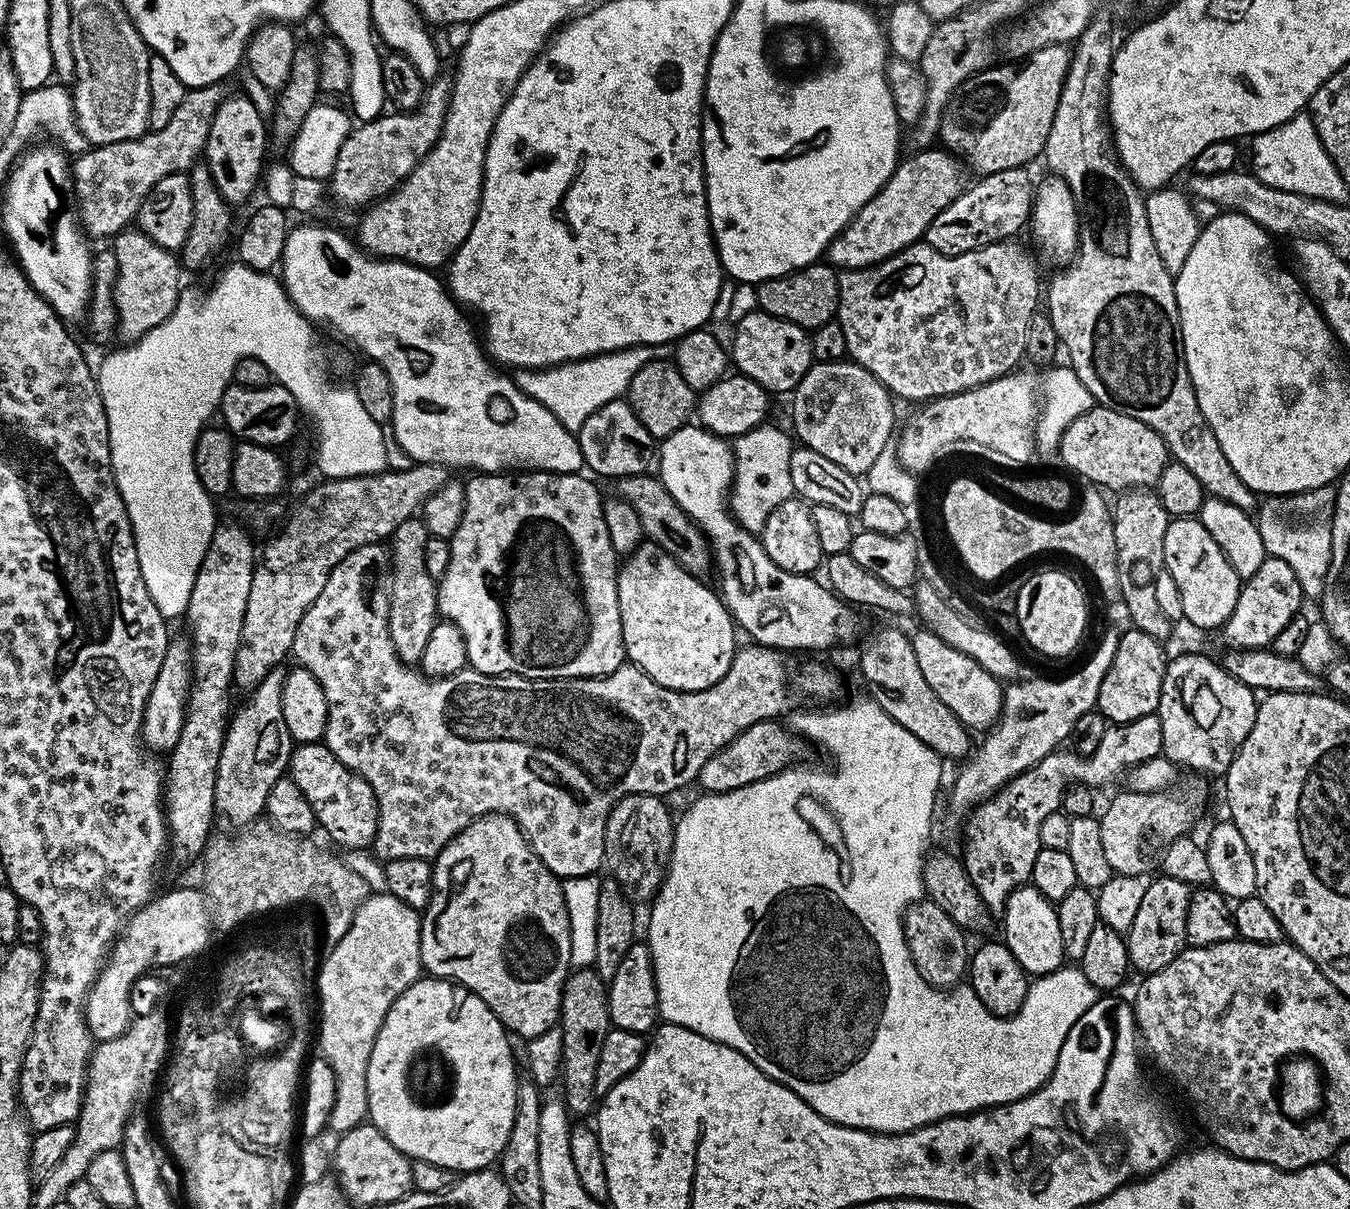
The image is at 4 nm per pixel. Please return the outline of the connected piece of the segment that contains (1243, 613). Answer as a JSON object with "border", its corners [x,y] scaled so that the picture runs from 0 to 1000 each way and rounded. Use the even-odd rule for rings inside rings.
{"border":[[[939,459],[932,468],[925,480],[921,481],[917,498],[914,501],[914,508],[905,518],[905,524],[910,529],[913,537],[938,536],[942,533],[944,528],[953,519],[956,511],[964,509],[963,499],[967,499],[967,494],[964,485],[961,485],[961,477],[956,471],[950,462]]]}

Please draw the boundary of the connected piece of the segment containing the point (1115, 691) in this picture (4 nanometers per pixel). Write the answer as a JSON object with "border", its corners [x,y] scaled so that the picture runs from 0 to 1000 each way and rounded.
{"border":[[[836,519],[835,522],[829,524],[825,548],[822,548],[819,561],[816,561],[816,567],[812,578],[812,586],[818,591],[818,595],[824,600],[836,599],[847,592],[854,591],[861,574],[861,561],[864,548],[863,533],[852,528],[852,524],[846,524],[846,521],[842,519]]]}

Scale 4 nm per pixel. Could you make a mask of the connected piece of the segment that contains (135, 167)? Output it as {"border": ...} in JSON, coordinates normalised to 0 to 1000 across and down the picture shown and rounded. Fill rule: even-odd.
{"border":[[[165,69],[154,69],[152,73],[144,73],[137,75],[132,91],[129,91],[129,98],[123,101],[123,104],[114,106],[107,110],[101,116],[84,117],[84,119],[72,119],[66,122],[64,126],[57,128],[52,136],[52,156],[56,158],[56,169],[59,179],[59,187],[66,196],[80,195],[84,197],[93,191],[104,176],[104,167],[110,161],[115,152],[120,151],[130,142],[139,142],[146,135],[151,124],[154,113],[154,105],[166,83],[167,74]]]}

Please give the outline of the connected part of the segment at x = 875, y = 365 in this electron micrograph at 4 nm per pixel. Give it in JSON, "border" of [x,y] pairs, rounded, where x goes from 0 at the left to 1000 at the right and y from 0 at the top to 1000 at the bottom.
{"border":[[[740,199],[738,202],[734,202],[733,203],[727,203],[724,207],[719,207],[716,210],[710,210],[709,212],[701,212],[701,210],[695,210],[695,207],[692,207],[686,200],[679,200],[676,202],[673,205],[669,205],[667,208],[664,208],[659,213],[656,213],[652,218],[647,218],[645,222],[629,222],[627,223],[623,224],[621,226],[622,230],[622,252],[619,257],[621,266],[624,270],[624,275],[626,277],[627,294],[630,297],[633,298],[634,300],[638,301],[641,306],[644,306],[644,309],[647,309],[647,313],[650,313],[650,316],[653,316],[658,320],[658,323],[661,325],[661,328],[666,329],[667,328],[670,331],[681,331],[681,333],[690,333],[695,330],[696,328],[706,328],[707,324],[717,324],[719,321],[724,321],[725,318],[730,318],[734,314],[739,314],[740,311],[745,311],[747,308],[750,307],[753,304],[753,301],[755,298],[758,299],[759,297],[759,290],[760,289],[760,275],[763,274],[763,263],[766,263],[766,260],[769,257],[770,250],[772,248],[772,232],[770,235],[770,228],[767,226],[768,216],[766,214],[764,216],[764,212],[758,205],[757,203],[753,202],[756,200],[750,200],[750,199]]]}

